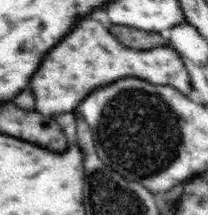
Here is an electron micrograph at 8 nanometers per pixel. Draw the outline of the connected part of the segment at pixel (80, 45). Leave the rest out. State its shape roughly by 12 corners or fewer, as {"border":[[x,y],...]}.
{"border":[[81,18],[29,86],[35,110],[72,112],[134,76],[191,94],[171,46],[133,50]]}

